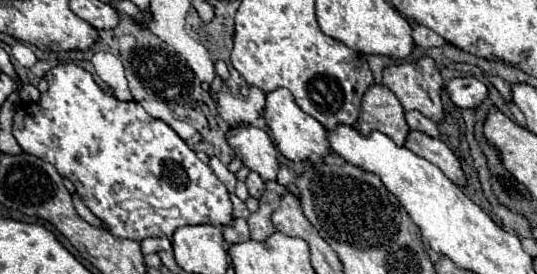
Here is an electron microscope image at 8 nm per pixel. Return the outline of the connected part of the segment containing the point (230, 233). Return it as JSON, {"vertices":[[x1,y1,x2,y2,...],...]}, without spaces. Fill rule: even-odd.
{"vertices":[[233,218,231,224,223,226,223,236,225,236,225,242,227,242,227,244,245,242,245,238,249,238,247,222,245,222,243,218]]}

